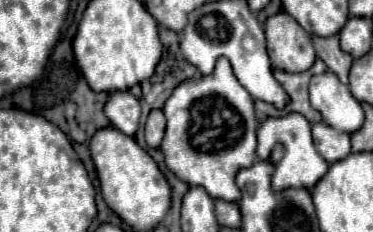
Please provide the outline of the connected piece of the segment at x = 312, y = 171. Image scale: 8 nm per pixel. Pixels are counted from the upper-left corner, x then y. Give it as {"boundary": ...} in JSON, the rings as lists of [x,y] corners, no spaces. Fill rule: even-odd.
{"boundary":[[[290,113],[284,117],[268,117],[260,127],[258,127],[258,147],[256,147],[256,157],[260,161],[268,161],[274,145],[284,147],[284,157],[276,163],[274,173],[272,173],[272,191],[280,193],[284,189],[308,189],[312,191],[314,185],[326,175],[328,163],[320,157],[312,143],[310,135],[310,123],[300,117],[300,113]]]}

